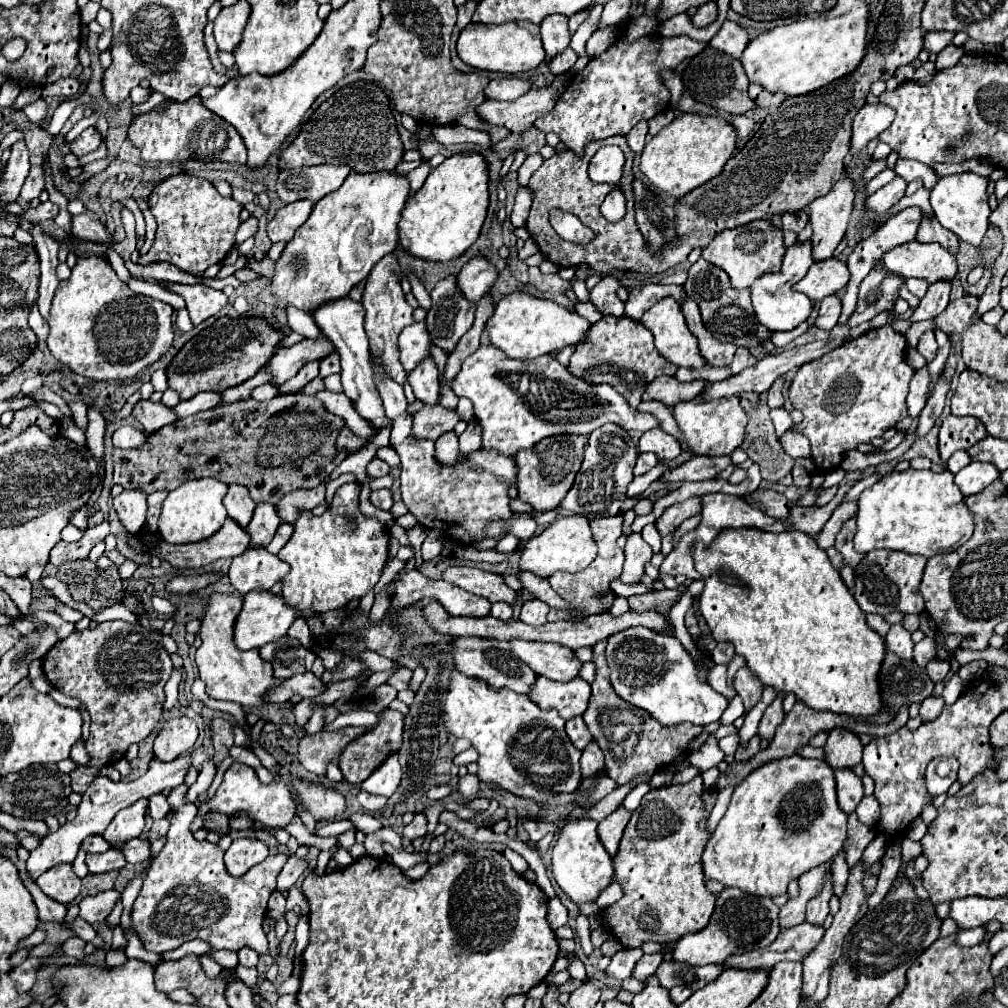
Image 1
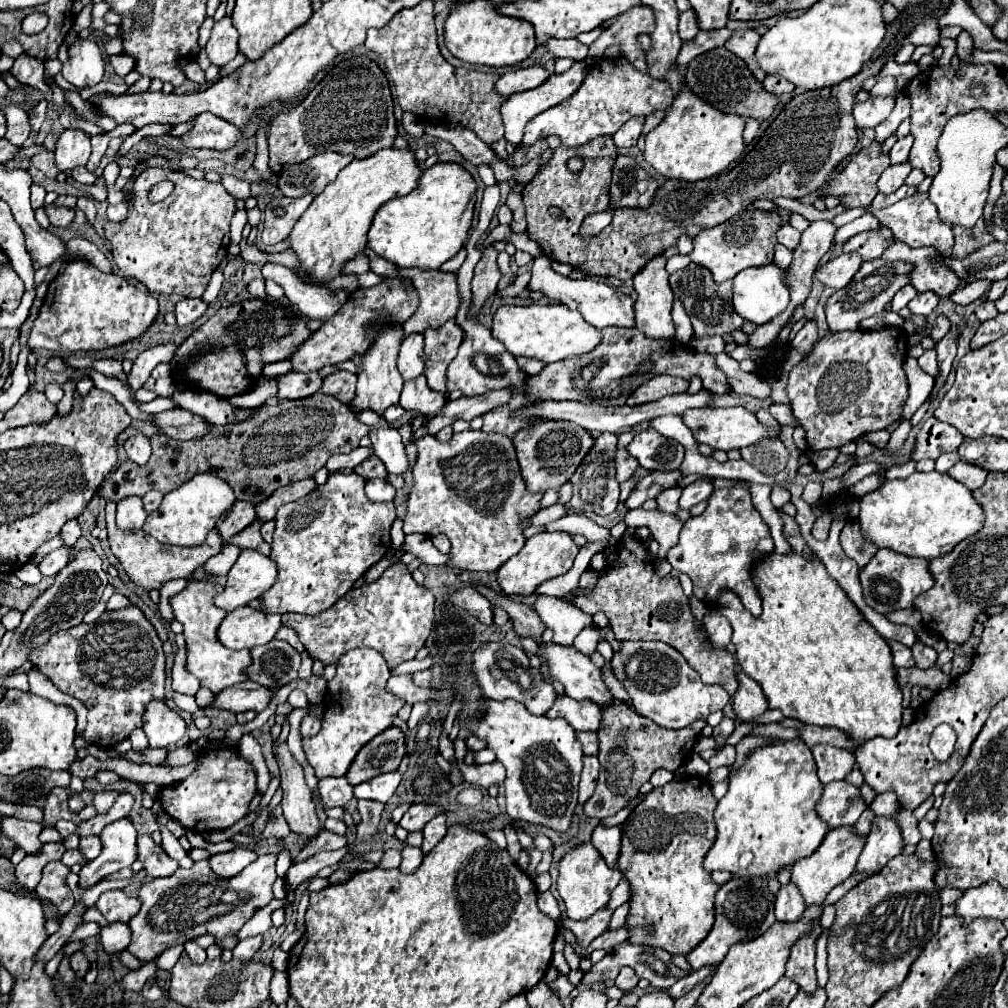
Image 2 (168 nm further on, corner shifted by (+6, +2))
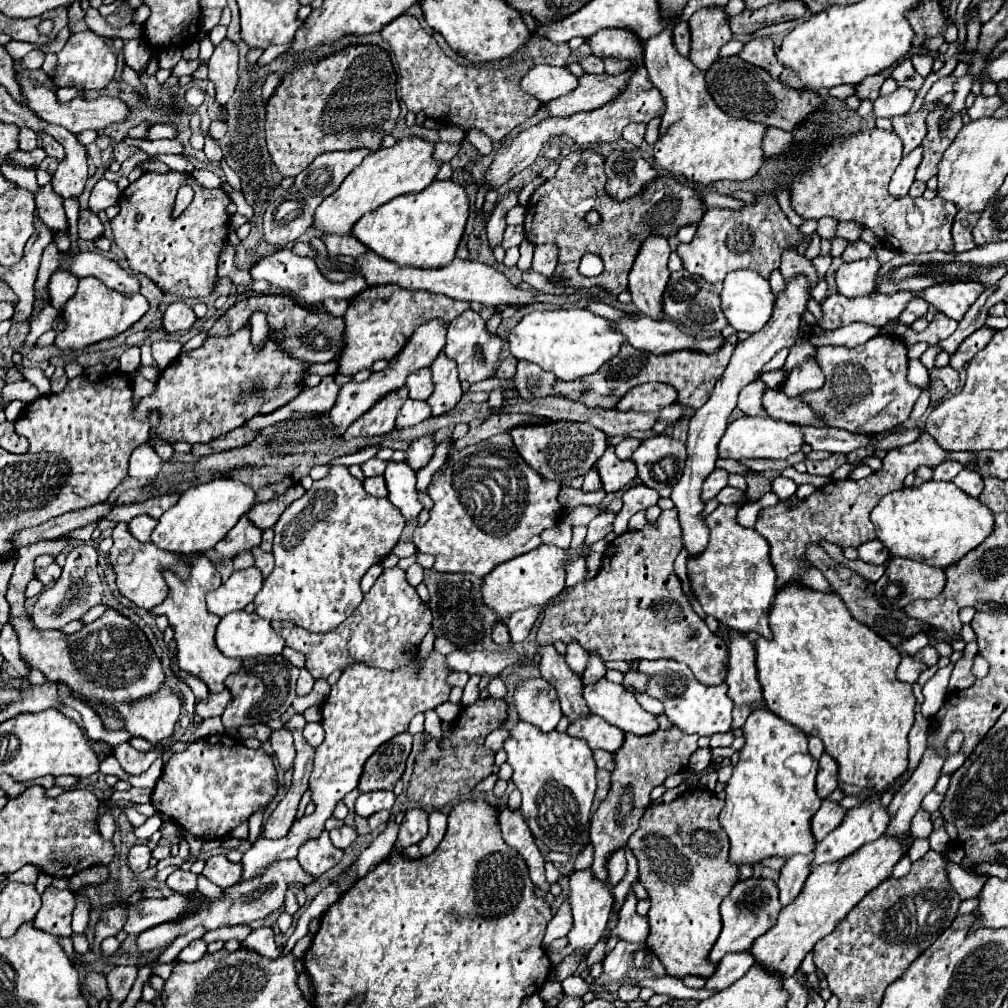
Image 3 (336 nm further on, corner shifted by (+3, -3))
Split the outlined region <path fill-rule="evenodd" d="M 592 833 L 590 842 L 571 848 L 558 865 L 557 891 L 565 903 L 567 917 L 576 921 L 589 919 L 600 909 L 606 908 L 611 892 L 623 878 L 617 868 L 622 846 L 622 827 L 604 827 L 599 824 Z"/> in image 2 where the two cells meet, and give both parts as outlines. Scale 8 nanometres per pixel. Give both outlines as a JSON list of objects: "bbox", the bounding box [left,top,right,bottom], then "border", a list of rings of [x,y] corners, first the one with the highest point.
[{"bbox":[590,824,622,869],"border":[[[599,824],[592,833],[590,842],[593,847],[599,851],[608,867],[616,869],[622,846],[622,827],[604,827]]]},{"bbox":[557,842,623,921],"border":[[[584,842],[571,848],[559,862],[558,872],[557,891],[563,900],[562,902],[565,903],[567,917],[576,921],[589,919],[600,909],[606,908],[608,901],[610,901],[611,892],[623,878],[618,868],[608,867],[591,842]]]}]

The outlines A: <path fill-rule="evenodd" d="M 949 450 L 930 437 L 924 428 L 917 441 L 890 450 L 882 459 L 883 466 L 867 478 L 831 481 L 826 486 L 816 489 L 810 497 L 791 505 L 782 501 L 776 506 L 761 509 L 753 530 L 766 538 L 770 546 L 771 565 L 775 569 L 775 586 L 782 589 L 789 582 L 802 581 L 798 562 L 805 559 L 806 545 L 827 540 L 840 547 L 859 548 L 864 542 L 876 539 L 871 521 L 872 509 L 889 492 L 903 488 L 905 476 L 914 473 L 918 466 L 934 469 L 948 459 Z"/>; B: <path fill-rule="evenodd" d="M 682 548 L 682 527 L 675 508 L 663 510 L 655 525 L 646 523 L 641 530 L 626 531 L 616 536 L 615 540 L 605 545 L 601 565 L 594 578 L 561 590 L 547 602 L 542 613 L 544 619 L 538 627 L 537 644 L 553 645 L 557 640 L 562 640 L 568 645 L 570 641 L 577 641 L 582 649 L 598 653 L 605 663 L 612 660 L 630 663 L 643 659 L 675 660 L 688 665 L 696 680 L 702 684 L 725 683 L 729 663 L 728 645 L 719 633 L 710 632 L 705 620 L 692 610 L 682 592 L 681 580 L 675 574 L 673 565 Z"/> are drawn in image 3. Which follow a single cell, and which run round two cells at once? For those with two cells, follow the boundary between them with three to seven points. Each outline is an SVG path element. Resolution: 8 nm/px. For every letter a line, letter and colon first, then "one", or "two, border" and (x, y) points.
A: one
B: one

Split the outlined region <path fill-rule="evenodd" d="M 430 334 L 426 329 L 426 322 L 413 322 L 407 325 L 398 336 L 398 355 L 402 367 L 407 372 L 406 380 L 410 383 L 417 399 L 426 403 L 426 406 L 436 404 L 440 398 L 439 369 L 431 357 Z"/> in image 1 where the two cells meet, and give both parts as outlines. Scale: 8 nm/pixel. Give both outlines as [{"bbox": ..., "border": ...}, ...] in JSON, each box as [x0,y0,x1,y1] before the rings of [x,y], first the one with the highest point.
[{"bbox":[398,322,431,374],"border":[[[413,322],[399,332],[398,355],[407,374],[413,371],[425,356],[431,354],[429,341],[426,322]]]},{"bbox":[406,356,440,406],"border":[[[425,356],[406,376],[415,397],[424,401],[426,406],[436,404],[440,398],[439,369],[431,356]]]}]

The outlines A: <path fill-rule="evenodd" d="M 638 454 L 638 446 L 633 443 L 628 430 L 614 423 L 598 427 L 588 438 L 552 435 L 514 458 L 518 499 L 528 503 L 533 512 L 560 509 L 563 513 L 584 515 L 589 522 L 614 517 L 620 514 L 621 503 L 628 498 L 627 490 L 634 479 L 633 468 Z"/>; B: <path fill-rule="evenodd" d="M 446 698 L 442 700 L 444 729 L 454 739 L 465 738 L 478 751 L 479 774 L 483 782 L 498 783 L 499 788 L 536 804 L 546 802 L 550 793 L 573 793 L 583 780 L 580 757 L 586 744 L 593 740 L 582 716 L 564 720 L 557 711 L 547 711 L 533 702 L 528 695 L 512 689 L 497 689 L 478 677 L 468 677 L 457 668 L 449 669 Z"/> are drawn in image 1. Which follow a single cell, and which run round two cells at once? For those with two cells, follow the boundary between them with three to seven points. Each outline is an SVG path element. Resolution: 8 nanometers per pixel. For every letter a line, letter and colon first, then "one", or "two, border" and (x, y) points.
A: two, border (588, 438), (583, 449), (580, 466), (570, 488), (560, 501), (559, 508)
B: two, border (566, 720), (564, 722), (564, 731), (568, 739), (581, 750)

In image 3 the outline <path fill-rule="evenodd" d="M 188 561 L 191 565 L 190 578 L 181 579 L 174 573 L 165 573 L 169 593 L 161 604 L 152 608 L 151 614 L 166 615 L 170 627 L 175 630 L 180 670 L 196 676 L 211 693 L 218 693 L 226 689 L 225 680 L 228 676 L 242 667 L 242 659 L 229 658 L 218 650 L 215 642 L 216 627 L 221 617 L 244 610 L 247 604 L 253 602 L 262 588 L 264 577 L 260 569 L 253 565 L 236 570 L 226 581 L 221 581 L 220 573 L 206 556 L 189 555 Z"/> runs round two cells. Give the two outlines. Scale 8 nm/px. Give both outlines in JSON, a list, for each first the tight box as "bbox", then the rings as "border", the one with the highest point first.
[{"bbox":[151,555,242,693],"border":[[[189,555],[188,561],[191,565],[190,578],[181,579],[174,573],[165,573],[169,593],[161,604],[152,608],[151,614],[166,615],[170,627],[175,630],[174,639],[178,644],[177,661],[180,670],[196,676],[196,679],[206,684],[211,693],[218,693],[226,689],[225,680],[228,676],[242,667],[242,659],[225,656],[218,650],[215,642],[216,627],[221,617],[209,612],[206,596],[223,584],[220,573],[206,556]]]},{"bbox":[206,566,264,617],"border":[[[256,566],[239,569],[206,596],[207,609],[218,617],[244,610],[262,588],[264,577]]]}]

